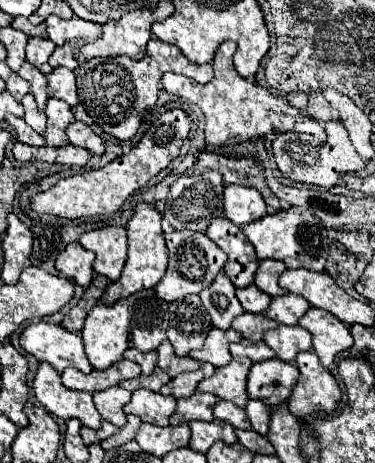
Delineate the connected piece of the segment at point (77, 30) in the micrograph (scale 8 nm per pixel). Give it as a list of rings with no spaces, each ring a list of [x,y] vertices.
[[[49,16],[45,24],[47,24],[47,34],[51,42],[55,42],[57,46],[63,46],[65,42],[75,40],[75,38],[99,38],[101,36],[101,28],[97,24],[81,20],[77,16],[73,16],[71,20]]]

